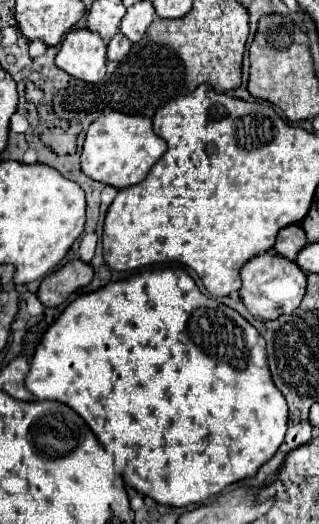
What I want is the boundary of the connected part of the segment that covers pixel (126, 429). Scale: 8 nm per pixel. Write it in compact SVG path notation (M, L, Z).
M170 267L146 269L128 279L108 283L92 293L78 295L64 309L64 313L50 325L40 345L36 347L30 373L26 377L26 389L36 399L60 401L60 403L70 405L70 409L74 409L88 423L88 427L96 433L98 441L114 457L114 471L122 475L124 483L134 487L138 493L154 499L156 503L170 505L170 507L186 507L186 505L204 503L206 499L218 495L224 487L236 481L254 477L258 469L278 451L286 435L288 405L270 377L264 337L238 311L222 305L214 297L202 295L194 279L184 269L170 269Z

